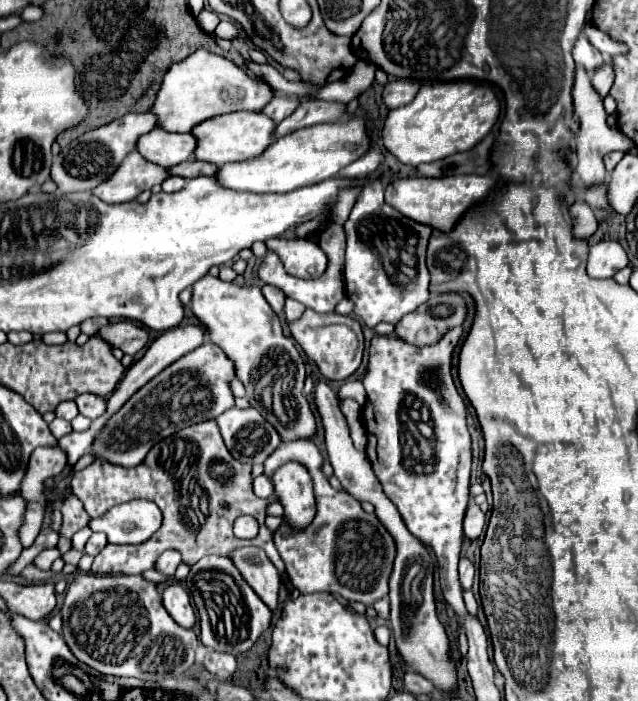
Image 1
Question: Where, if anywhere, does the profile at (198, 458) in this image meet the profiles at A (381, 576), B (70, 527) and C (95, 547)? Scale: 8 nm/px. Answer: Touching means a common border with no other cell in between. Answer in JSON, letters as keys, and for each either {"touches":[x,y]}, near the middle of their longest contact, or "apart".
{"A":{"touches":[278,552]},"B":{"touches":[82,504]},"C":{"touches":[102,550]}}

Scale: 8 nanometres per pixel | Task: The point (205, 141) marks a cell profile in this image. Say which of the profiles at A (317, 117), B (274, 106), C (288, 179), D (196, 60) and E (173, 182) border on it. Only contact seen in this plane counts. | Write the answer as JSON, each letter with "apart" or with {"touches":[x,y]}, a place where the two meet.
{"A":{"touches":[273,130]},"B":{"touches":[268,116]},"C":{"touches":[248,159]},"D":{"touches":[222,114]},"E":"apart"}

